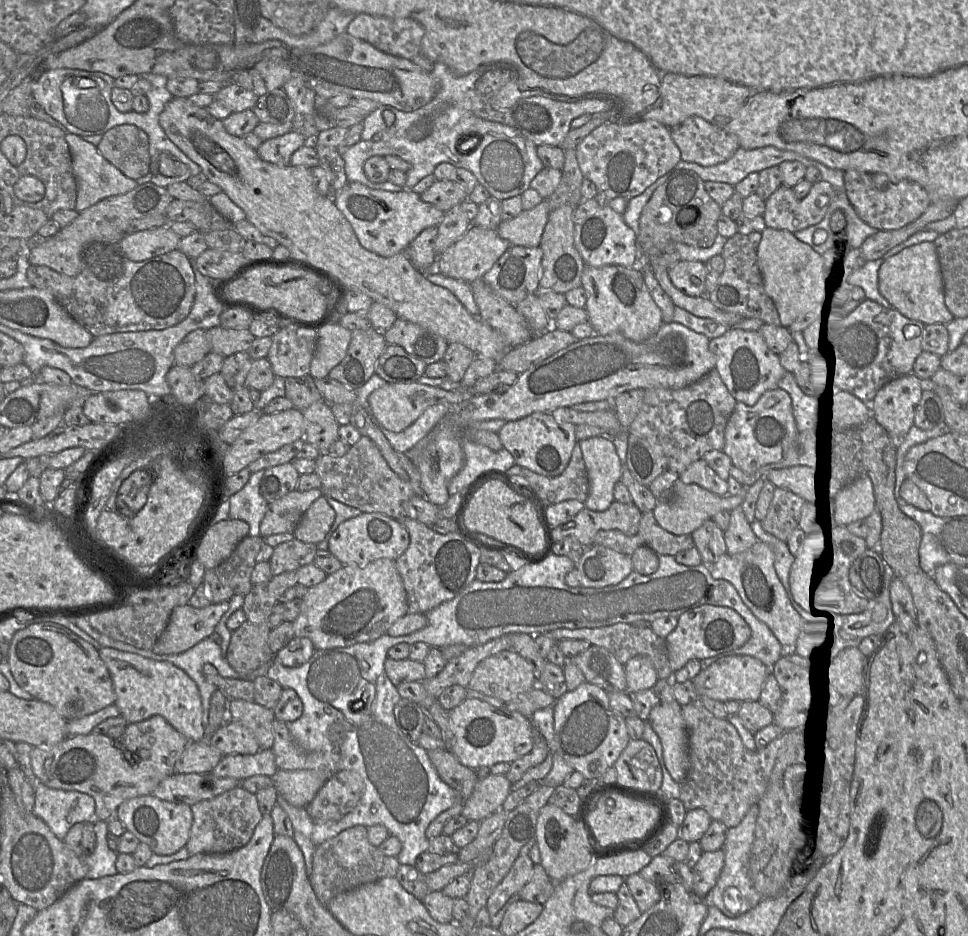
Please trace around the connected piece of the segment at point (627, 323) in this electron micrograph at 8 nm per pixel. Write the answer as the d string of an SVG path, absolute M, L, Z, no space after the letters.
M636 264L633 268L619 265L603 267L585 265L581 287L586 292L585 310L594 334L603 336L619 333L634 342L643 342L652 337L664 323L661 309L649 293Z

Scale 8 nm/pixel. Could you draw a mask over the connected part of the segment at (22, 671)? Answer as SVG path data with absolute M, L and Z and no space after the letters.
M40 622L17 631L10 644L8 663L23 690L52 705L67 721L93 714L116 702L110 673L98 650L62 625Z

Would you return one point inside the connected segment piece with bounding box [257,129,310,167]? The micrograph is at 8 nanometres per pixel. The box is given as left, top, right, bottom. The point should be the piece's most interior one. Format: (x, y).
(278, 150)

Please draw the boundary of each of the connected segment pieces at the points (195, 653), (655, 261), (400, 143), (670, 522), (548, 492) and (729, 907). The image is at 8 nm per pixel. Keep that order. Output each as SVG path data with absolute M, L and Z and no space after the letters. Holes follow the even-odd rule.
M209 638L202 640L185 652L161 655L161 660L168 661L182 669L196 683L201 697L204 729L208 726L210 699L217 688L205 679L202 673L203 665L210 663L224 678L241 679L240 675L229 665L225 656L222 655L220 645Z
M659 257L650 258L650 267L659 285L672 299L675 306L697 317L711 319L728 327L733 327L743 320L740 315L720 310L705 295L691 297L677 289L671 282L667 269L659 263Z
M435 62L431 73L439 86L429 103L411 112L401 111L389 105L379 105L362 121L362 140L349 148L341 149L348 181L359 182L372 189L399 192L403 188L412 189L421 179L433 174L438 164L447 162L456 168L469 170L490 195L499 201L521 196L530 188L534 177L545 167L537 155L537 146L514 128L484 120L464 108L465 96L473 88L476 80L487 70L499 66L507 65L483 65L466 75L457 75L444 63ZM385 111L395 115L395 122L391 126L384 121ZM423 121L429 125L426 136L418 141L410 139L410 130ZM378 133L382 133L382 138L373 141L374 135ZM462 139L465 140L458 146ZM387 155L400 157L411 164L411 169L406 173L405 187L397 186L390 181L375 183L365 175L364 163L367 159Z
M677 480L672 487L672 496L667 501L658 501L656 507L652 510L658 525L674 535L691 535L691 533L699 528L704 522L710 520L719 512L731 512L738 508L745 498L745 488L735 496L726 494L725 496L717 496L698 485L685 484Z
M578 442L573 448L568 466L559 476L547 477L517 464L506 472L511 477L529 483L546 507L566 500L584 503L589 494L588 475Z
M753 805L738 825L728 828L722 846L724 864L716 884L708 893L708 905L713 905L727 917L738 917L756 906L762 897L755 889L749 876L749 854L754 840L758 805Z

